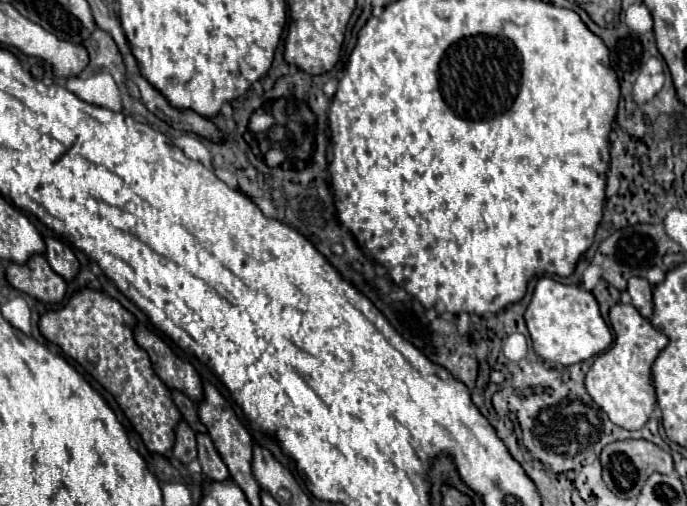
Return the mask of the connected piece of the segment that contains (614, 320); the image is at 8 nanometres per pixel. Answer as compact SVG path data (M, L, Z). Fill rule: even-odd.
M615 304L609 310L609 322L615 332L615 342L609 350L599 354L585 376L585 388L609 420L625 430L639 430L655 410L655 392L651 384L651 364L667 346L669 338L655 330L633 304Z

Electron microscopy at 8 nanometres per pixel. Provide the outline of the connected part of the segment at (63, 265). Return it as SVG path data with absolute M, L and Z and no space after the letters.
M47 238L45 244L47 244L45 256L47 256L51 268L59 276L63 276L65 280L71 280L77 274L77 270L79 270L79 262L77 262L71 246L67 246L65 242L55 240L55 238Z

